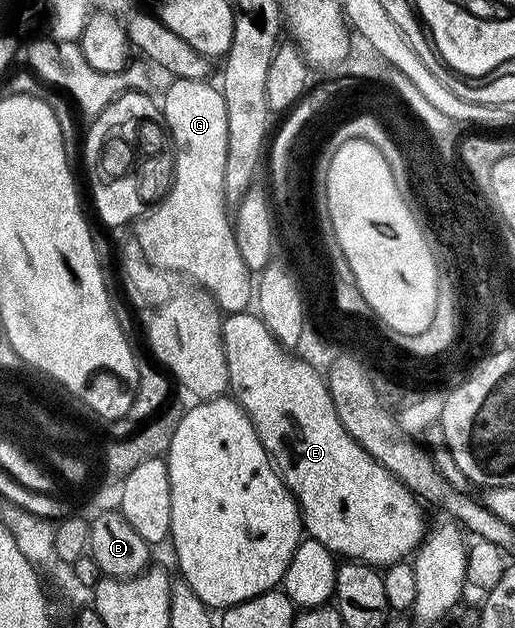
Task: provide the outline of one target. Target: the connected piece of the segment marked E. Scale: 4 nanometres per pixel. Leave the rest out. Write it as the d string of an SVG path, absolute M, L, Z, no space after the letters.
M250 310L236 311L223 319L223 348L230 394L251 418L267 456L275 464L283 484L295 496L303 517L304 532L310 538L321 541L321 545L328 547L335 556L367 563L376 569L386 569L414 556L429 527L429 523L423 520L424 508L398 477L379 464L349 435L338 419L326 378L285 349L284 344L278 343L258 314Z

